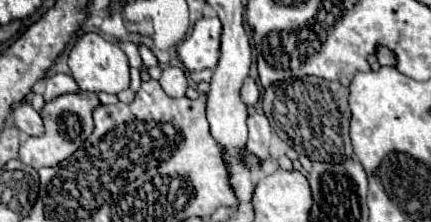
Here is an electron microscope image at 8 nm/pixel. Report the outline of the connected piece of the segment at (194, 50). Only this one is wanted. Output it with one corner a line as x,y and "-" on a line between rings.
218,17
198,19
192,33
178,45
178,57
188,71
214,69
218,63
218,41
222,25

